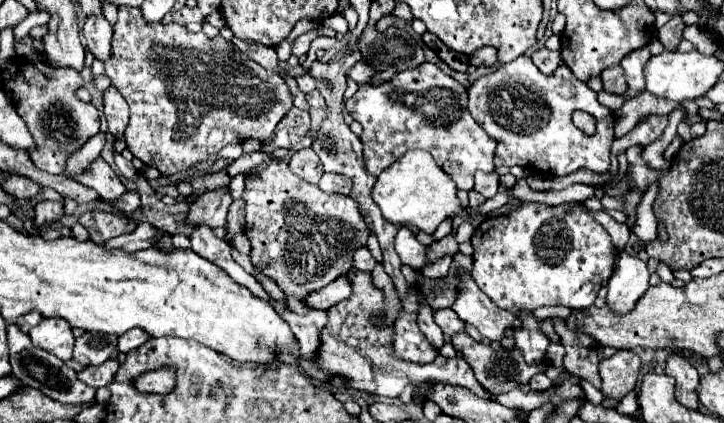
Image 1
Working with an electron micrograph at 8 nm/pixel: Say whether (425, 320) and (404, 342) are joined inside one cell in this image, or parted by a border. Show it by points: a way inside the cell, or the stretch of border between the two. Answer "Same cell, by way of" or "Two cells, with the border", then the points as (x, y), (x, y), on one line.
Two cells, with the border (417, 314), (416, 321), (421, 332), (431, 343), (431, 346), (434, 346), (439, 351)

